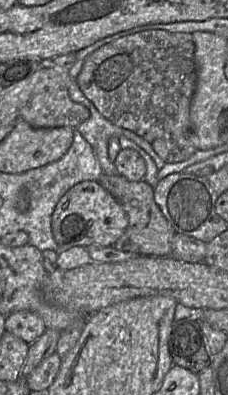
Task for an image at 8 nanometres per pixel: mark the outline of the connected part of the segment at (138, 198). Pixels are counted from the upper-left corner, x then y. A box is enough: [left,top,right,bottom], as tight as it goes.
[98,173,176,256]

